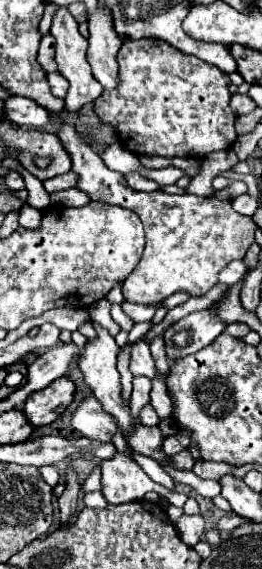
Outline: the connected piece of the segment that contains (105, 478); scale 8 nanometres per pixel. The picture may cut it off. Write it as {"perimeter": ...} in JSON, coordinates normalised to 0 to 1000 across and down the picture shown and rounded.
{"perimeter":[[[485,779],[489,791],[447,794],[431,807],[385,810],[385,866],[401,870],[408,884],[462,888],[500,880],[538,880],[553,866],[599,863],[615,873],[630,873],[649,888],[695,893],[718,872],[672,863],[645,863],[622,852],[592,849],[561,838],[561,831],[492,807],[492,793],[504,791]]]}

